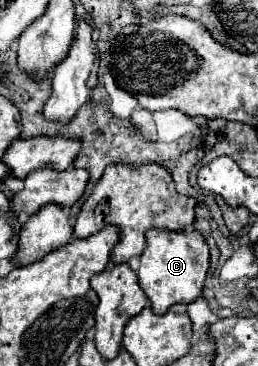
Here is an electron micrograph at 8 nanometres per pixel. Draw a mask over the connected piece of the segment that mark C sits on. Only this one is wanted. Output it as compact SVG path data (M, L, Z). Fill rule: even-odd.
M152 228L146 232L146 250L140 256L138 282L156 314L166 314L174 304L190 304L202 296L210 254L200 232L170 232Z

